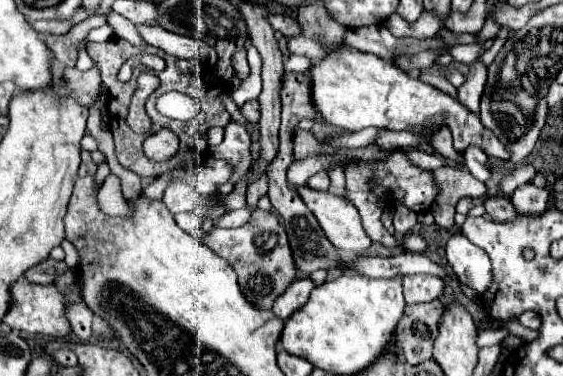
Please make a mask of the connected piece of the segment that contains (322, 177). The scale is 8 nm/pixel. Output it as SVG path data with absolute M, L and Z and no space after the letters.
M318 172L314 174L308 182L306 182L310 188L318 188L318 190L328 190L330 186L330 178L328 178L328 172Z

